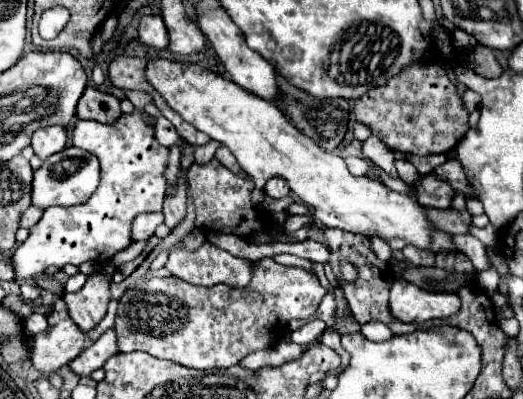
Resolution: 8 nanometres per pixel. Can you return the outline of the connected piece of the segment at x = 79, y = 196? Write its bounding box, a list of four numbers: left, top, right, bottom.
[32,147,98,209]

